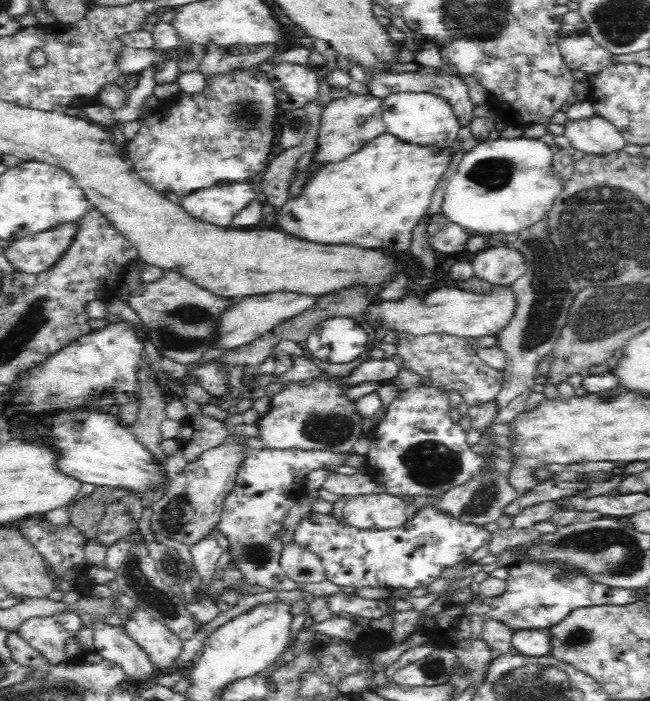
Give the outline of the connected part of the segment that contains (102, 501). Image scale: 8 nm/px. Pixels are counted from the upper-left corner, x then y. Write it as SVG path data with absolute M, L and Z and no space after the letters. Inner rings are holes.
M96 487L95 491L82 500L78 500L70 508L70 520L83 536L88 539L94 539L97 535L100 521L104 518L106 508L110 504L122 500L124 496L132 495L130 489L126 487Z

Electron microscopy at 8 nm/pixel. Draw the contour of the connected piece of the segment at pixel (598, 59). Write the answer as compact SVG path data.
M588 33L561 36L557 45L564 64L570 70L582 70L593 76L616 64L614 54L596 43L596 39Z

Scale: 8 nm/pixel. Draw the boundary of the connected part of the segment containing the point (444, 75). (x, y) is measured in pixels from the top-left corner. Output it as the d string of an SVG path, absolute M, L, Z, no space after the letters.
M418 64L418 69L414 72L378 72L372 76L372 79L369 80L368 92L376 98L383 99L390 94L396 94L399 92L414 92L420 93L428 91L432 94L440 95L441 97L447 98L448 102L451 102L452 109L455 110L456 117L459 118L460 126L467 125L468 123L474 120L475 116L473 115L474 104L470 100L470 94L468 93L468 87L463 80L464 78L450 68L445 68L444 66L438 67L428 67Z

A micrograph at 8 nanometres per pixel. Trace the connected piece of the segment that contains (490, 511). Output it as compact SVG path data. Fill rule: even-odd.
M490 426L490 428L486 428L481 433L481 439L479 440L479 443L484 446L484 450L481 453L486 465L484 472L472 475L470 480L465 484L456 486L452 490L448 490L448 492L442 494L442 496L439 496L439 501L436 505L440 509L444 509L446 513L450 513L454 518L482 526L489 522L496 522L501 516L501 510L520 495L510 485L508 476L500 472L496 468L496 464L494 464L494 460L498 456L496 454L496 448L500 448L500 446L492 438L494 438L494 432L492 432L492 426Z

